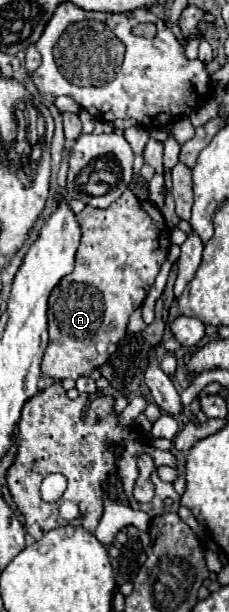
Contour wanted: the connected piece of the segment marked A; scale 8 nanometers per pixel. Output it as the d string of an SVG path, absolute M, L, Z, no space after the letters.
M126 190L106 210L86 206L80 214L76 214L76 222L82 228L80 246L76 250L76 266L56 284L48 302L50 342L42 356L40 370L44 376L54 380L76 380L78 376L90 376L92 370L104 364L112 352L116 352L116 344L126 336L128 316L142 306L170 248L170 230L164 216L150 200L136 198L132 190Z

